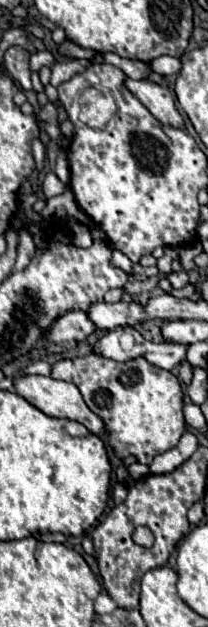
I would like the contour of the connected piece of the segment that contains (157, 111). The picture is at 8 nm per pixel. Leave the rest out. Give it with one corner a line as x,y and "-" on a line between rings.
127,79
125,83
127,83
127,89
135,97
139,97
139,101
151,111
151,115
157,121
161,121
163,125
175,127
175,129
183,129
183,117
179,115
179,111
175,107
175,97
165,85
157,85
149,79
145,79
145,81

